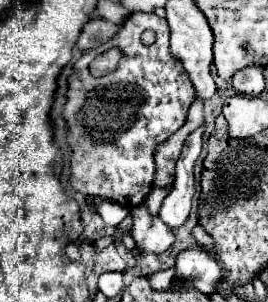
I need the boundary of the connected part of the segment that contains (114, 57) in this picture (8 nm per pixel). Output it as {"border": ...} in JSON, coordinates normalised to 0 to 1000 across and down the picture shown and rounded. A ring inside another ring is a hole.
{"border":[[[414,159],[392,179],[369,179],[340,212],[332,232],[347,252],[392,252],[407,238],[422,238],[437,225],[437,212],[459,199],[459,166],[444,159]]]}

